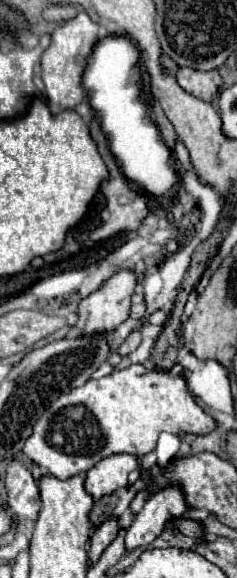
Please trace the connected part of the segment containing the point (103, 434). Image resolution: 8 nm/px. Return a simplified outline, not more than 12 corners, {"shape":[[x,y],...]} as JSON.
{"shape":[[139,363],[63,393],[25,455],[57,479],[217,421]]}

